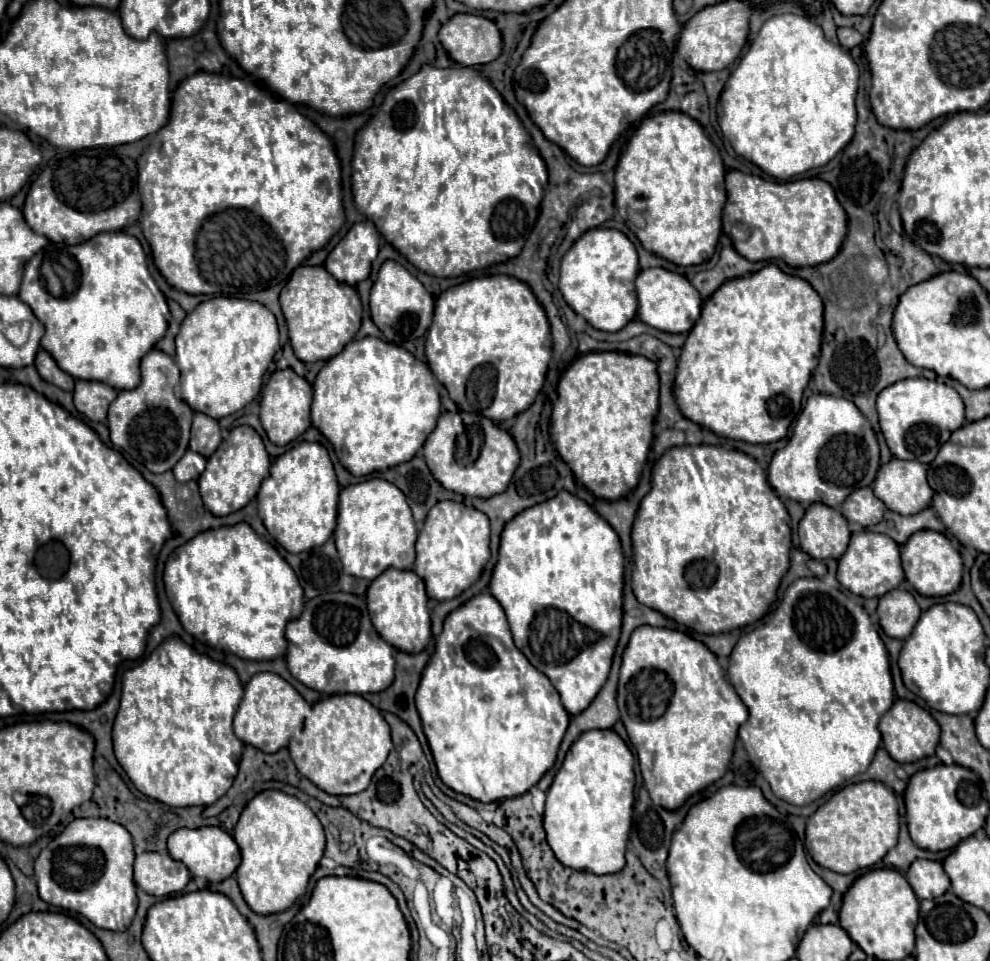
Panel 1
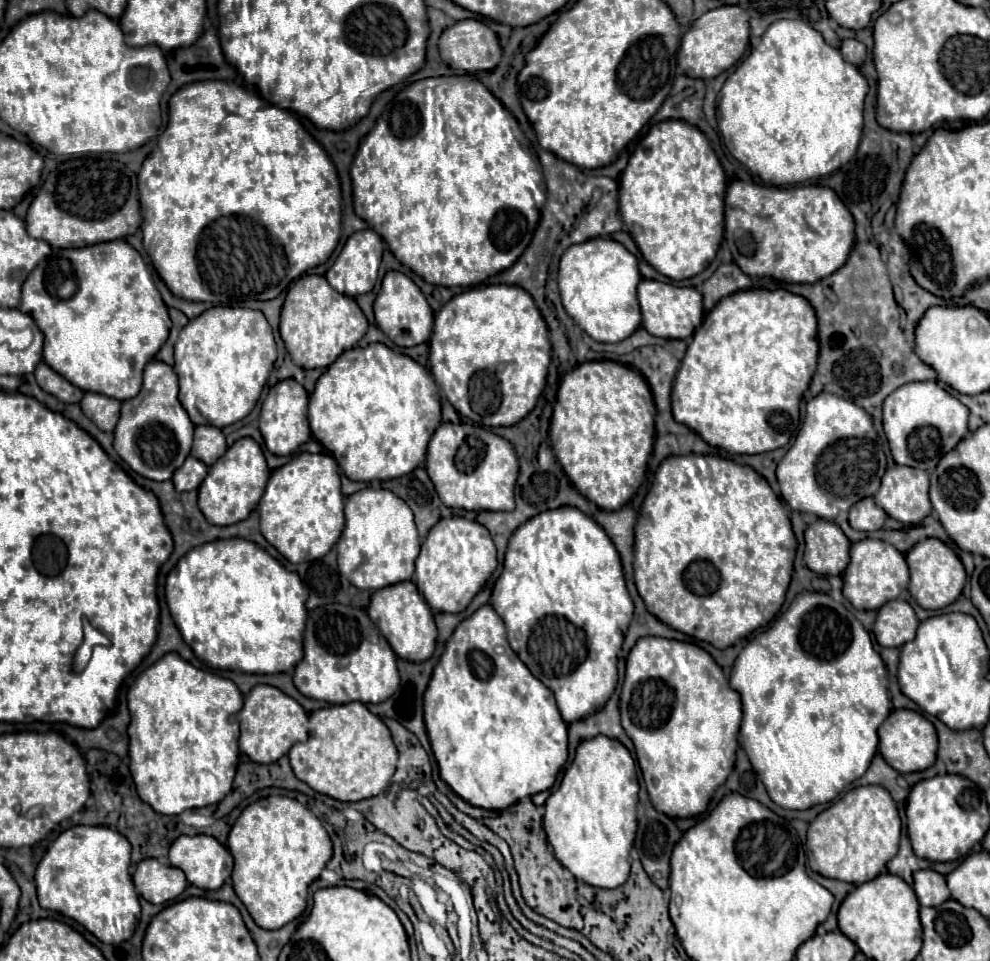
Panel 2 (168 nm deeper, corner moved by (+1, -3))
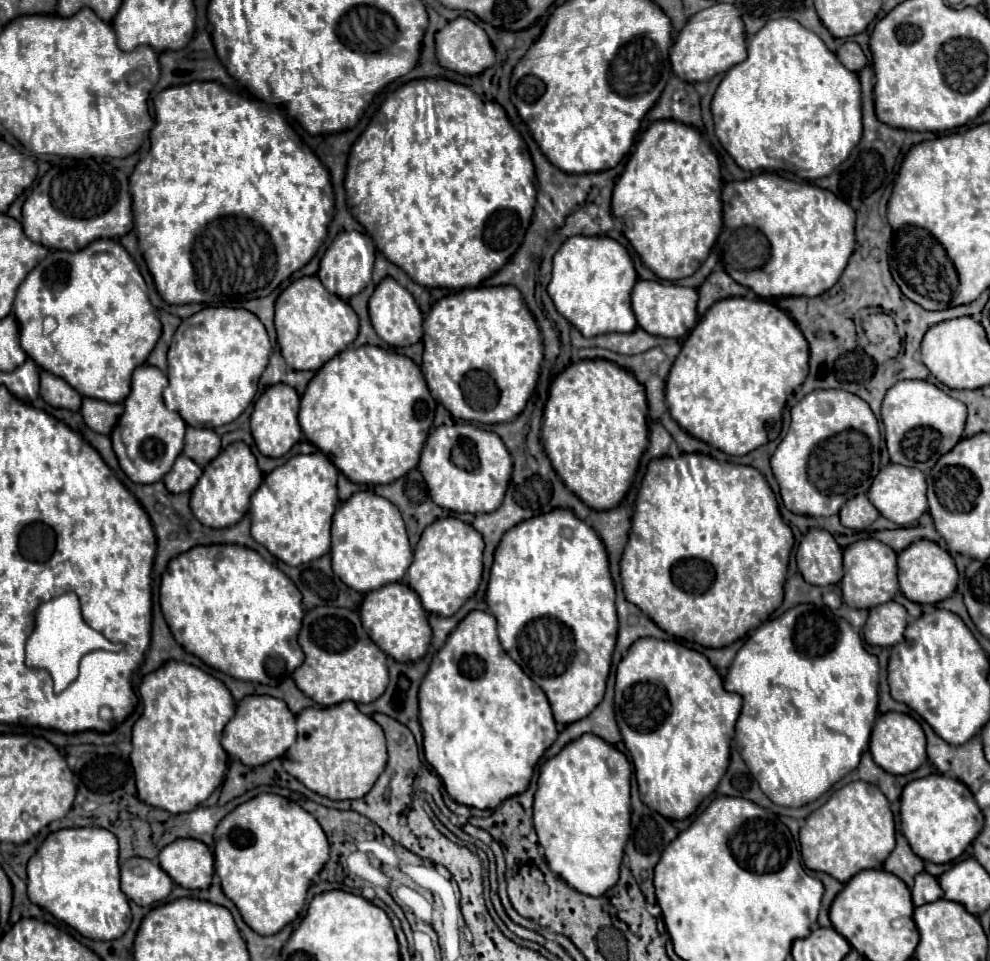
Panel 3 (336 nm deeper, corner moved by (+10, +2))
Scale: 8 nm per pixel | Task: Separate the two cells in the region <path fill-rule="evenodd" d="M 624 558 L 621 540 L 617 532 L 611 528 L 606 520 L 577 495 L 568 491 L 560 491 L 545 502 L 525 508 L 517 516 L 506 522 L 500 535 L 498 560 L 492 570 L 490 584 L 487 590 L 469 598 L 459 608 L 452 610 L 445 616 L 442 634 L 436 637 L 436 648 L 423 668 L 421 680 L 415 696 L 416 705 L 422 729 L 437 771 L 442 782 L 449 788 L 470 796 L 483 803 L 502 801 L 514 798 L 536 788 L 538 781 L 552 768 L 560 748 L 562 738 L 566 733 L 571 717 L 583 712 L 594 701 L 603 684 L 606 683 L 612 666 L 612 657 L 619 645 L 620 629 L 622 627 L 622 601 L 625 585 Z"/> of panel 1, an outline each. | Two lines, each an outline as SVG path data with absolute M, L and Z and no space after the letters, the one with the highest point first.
M560 491L556 496L545 502L525 508L525 511L519 512L517 516L506 522L504 529L502 529L498 547L498 560L492 570L492 578L490 578L487 591L502 606L515 646L522 651L522 654L526 656L534 668L538 669L539 672L543 672L549 678L550 683L554 685L560 695L563 708L568 714L571 714L571 717L583 712L590 706L591 701L594 701L600 689L604 688L603 684L606 683L609 676L608 673L613 663L612 657L614 657L614 652L619 645L618 638L620 638L620 629L622 627L624 576L627 572L627 569L624 569L624 558L627 558L627 556L623 553L621 540L617 536L617 532L611 528L610 524L606 523L606 520L592 506L568 491Z
M486 590L476 594L473 598L469 598L459 608L452 610L445 616L442 634L436 637L435 647L434 654L430 656L428 663L423 668L421 680L414 695L414 705L416 705L418 714L420 714L422 729L424 735L426 735L428 746L432 750L432 756L442 782L455 792L470 796L470 798L483 803L499 802L502 799L514 798L534 790L538 781L554 765L556 753L569 726L571 714L568 714L563 708L560 695L554 685L550 683L549 678L543 672L539 672L538 669L534 668L526 656L522 654L522 651L515 646L505 612L498 600L495 600L494 596Z

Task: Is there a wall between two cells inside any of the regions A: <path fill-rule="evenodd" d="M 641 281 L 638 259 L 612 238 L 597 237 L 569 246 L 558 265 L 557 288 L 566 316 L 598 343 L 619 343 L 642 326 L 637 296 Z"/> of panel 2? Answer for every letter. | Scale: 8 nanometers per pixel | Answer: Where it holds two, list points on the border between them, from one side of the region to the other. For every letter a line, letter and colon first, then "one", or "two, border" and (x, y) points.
A: one

